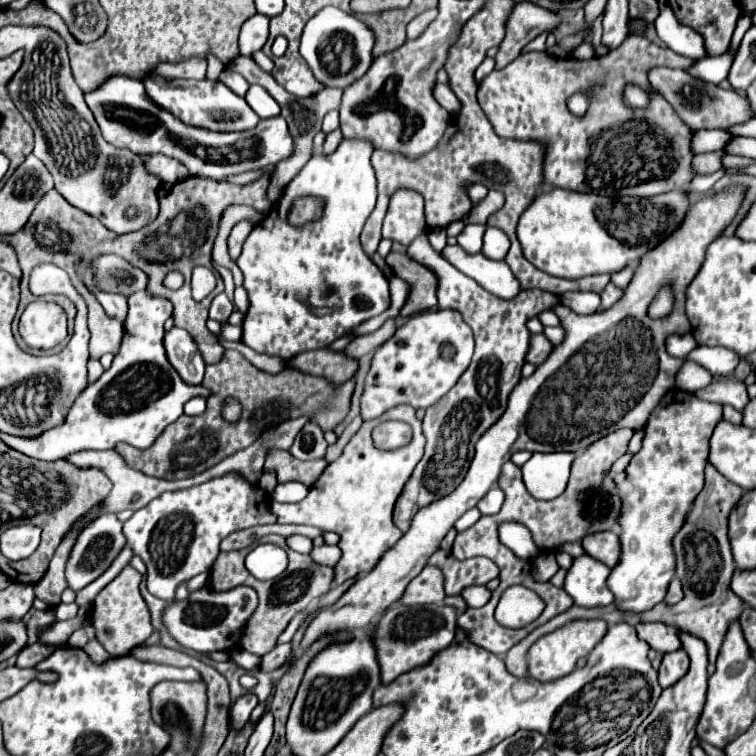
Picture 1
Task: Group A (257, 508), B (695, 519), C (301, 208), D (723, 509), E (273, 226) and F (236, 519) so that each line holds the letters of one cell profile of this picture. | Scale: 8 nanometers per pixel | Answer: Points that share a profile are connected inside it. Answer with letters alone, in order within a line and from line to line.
A F
B D
C
E

